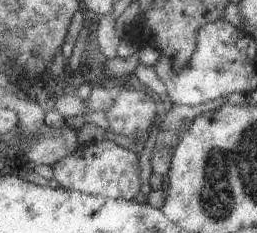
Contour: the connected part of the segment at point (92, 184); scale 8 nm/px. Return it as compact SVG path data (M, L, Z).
M106 140L86 148L78 147L74 154L56 163L52 167L53 179L65 191L75 190L94 196L134 200L140 193L138 159L132 151Z

